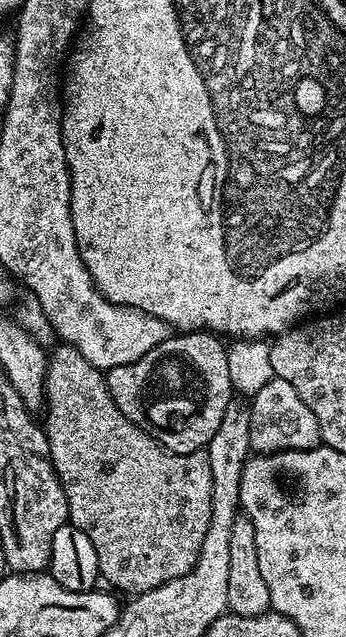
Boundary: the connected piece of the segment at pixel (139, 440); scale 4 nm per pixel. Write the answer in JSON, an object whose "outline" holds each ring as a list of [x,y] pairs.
{"outline":[[[60,342],[58,346],[47,360],[47,420],[42,420],[41,426],[47,432],[51,464],[65,491],[70,526],[81,529],[93,541],[99,573],[108,588],[128,591],[131,597],[157,589],[189,573],[199,559],[209,529],[213,493],[207,452],[172,455],[117,409],[104,372],[89,365],[68,343]]]}

